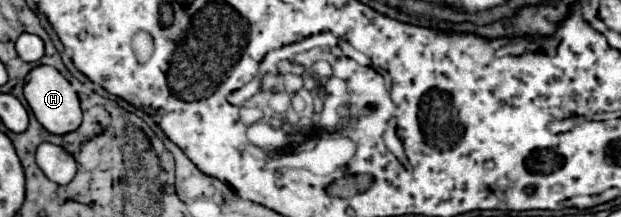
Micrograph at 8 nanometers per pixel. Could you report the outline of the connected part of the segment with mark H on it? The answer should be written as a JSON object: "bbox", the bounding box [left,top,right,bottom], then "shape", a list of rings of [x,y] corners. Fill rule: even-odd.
{"bbox":[24,66,82,134],"shape":[[[36,66],[28,72],[26,84],[24,84],[24,98],[28,106],[32,108],[36,120],[52,134],[68,134],[74,132],[82,122],[82,110],[78,96],[70,82],[52,66]]]}

